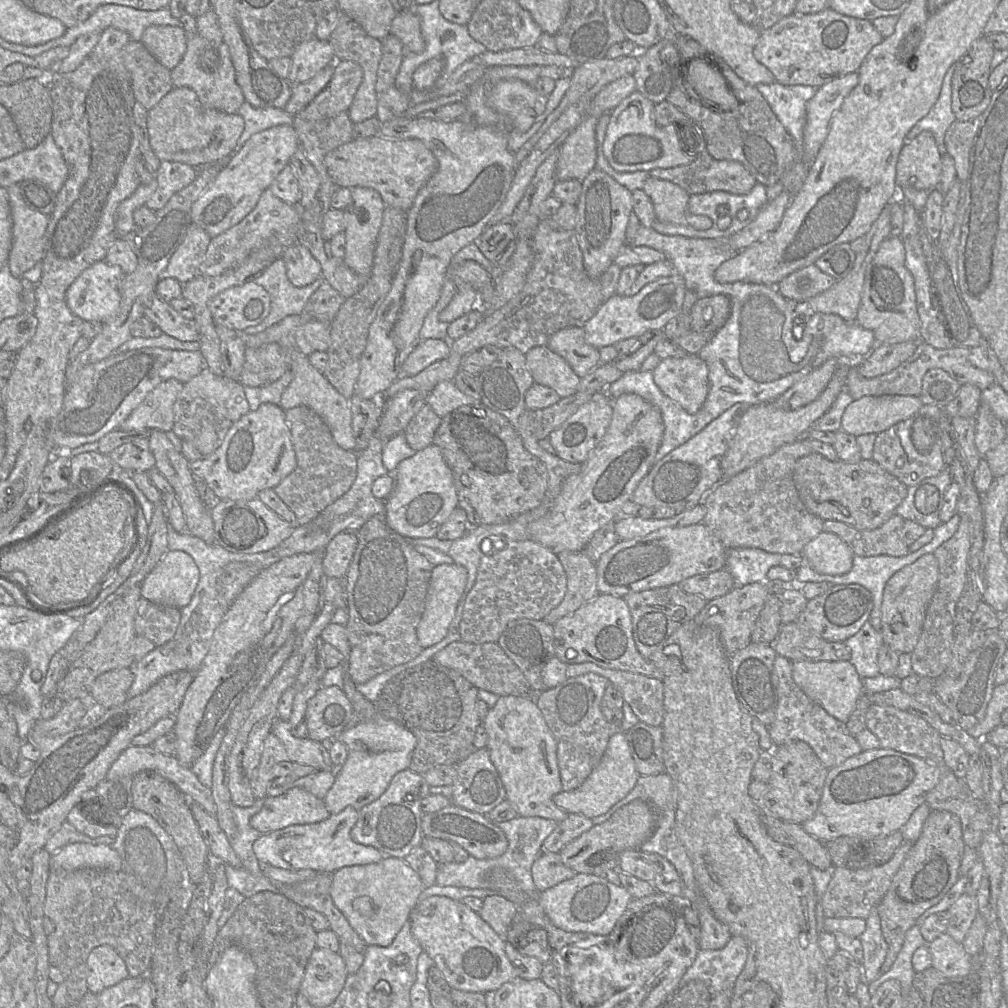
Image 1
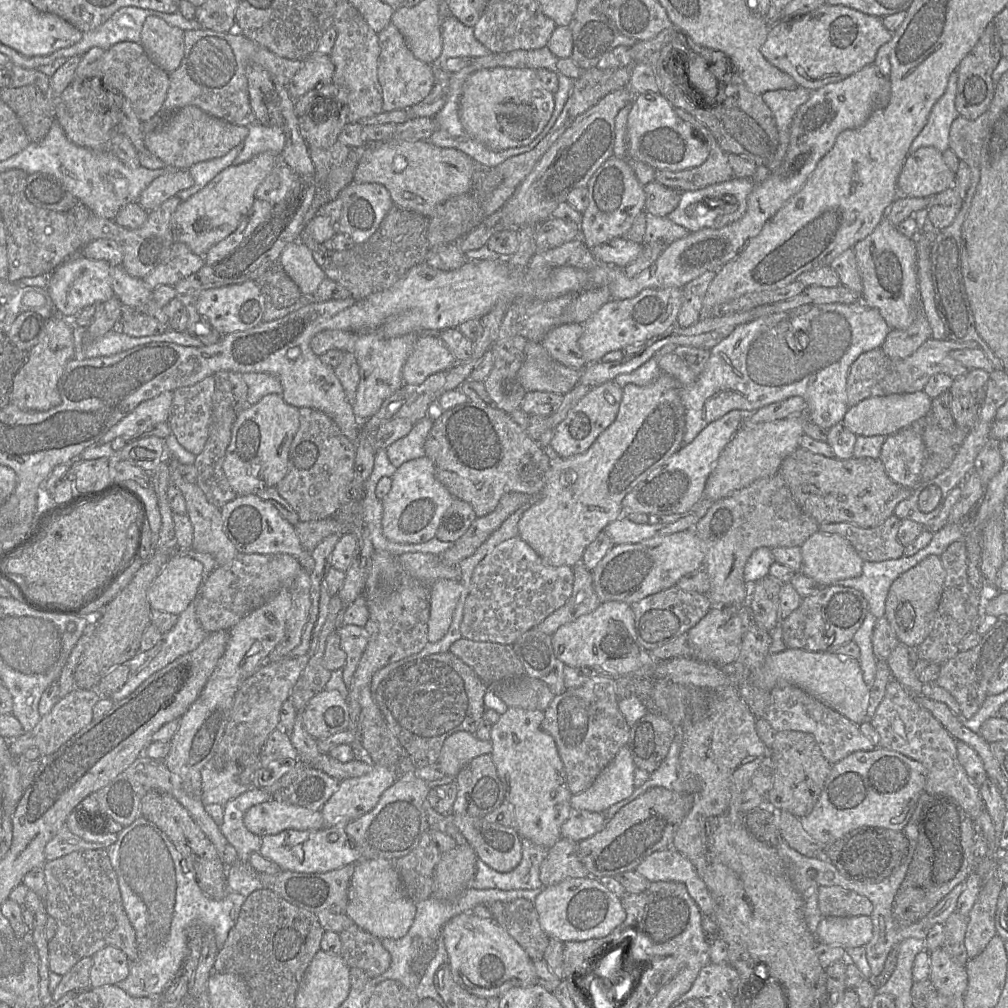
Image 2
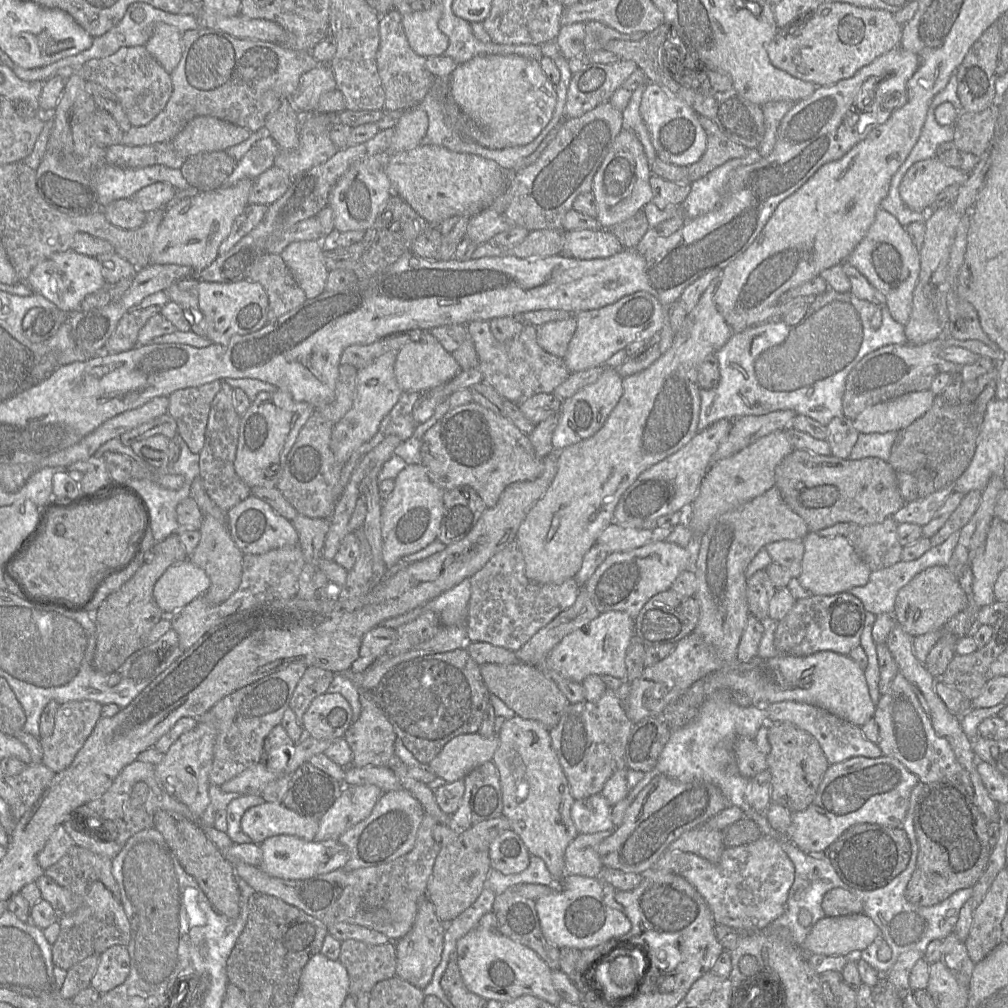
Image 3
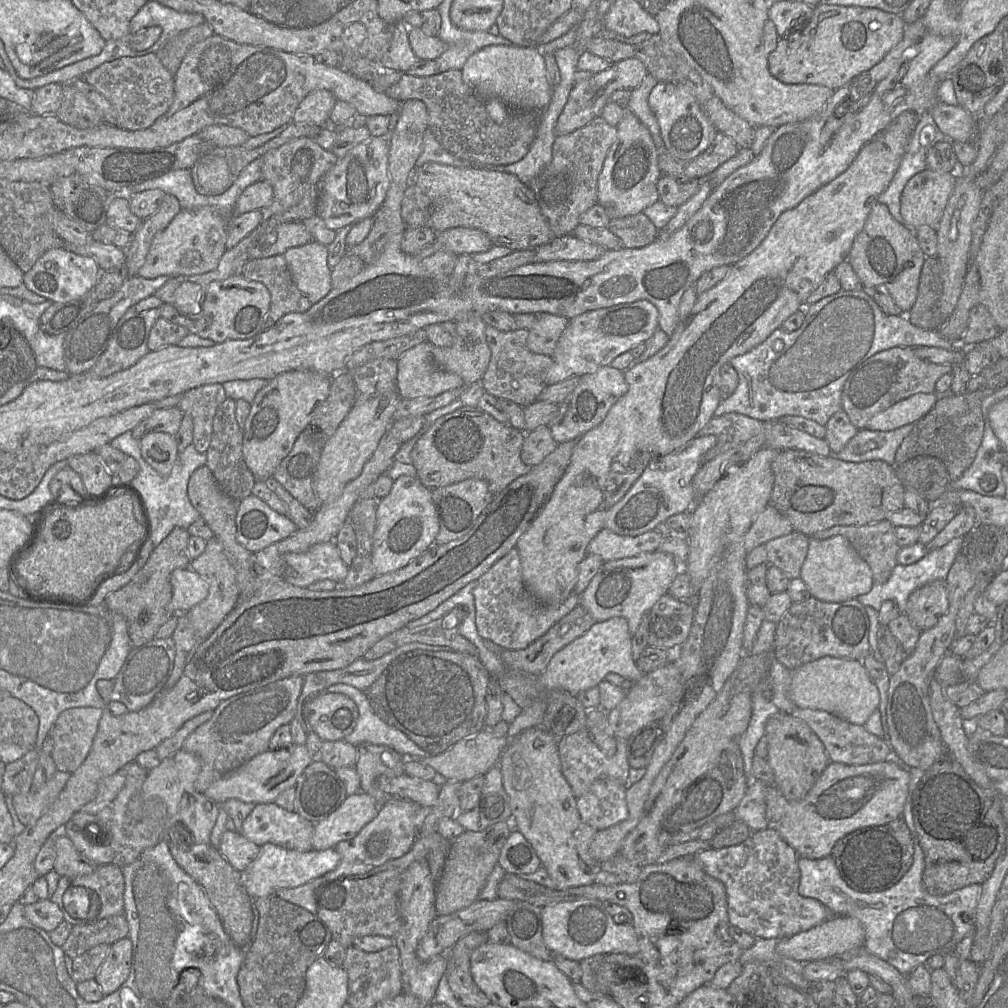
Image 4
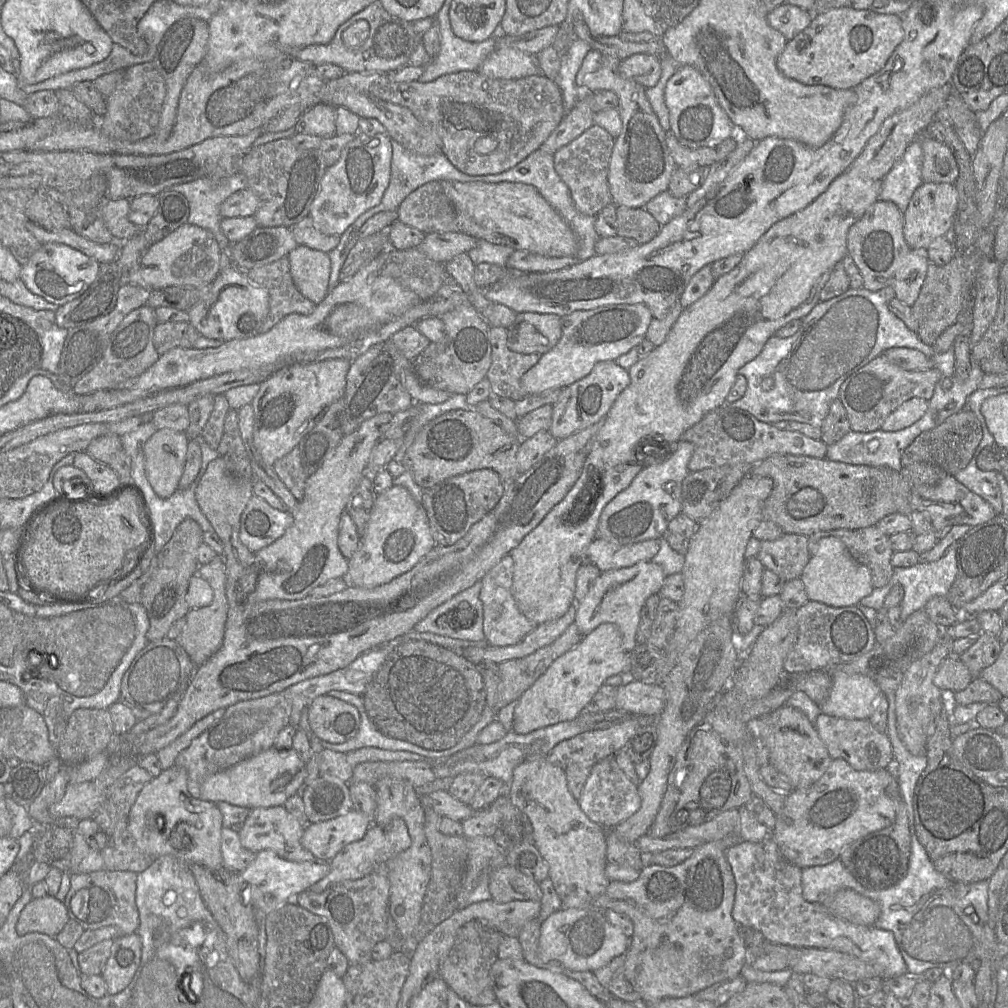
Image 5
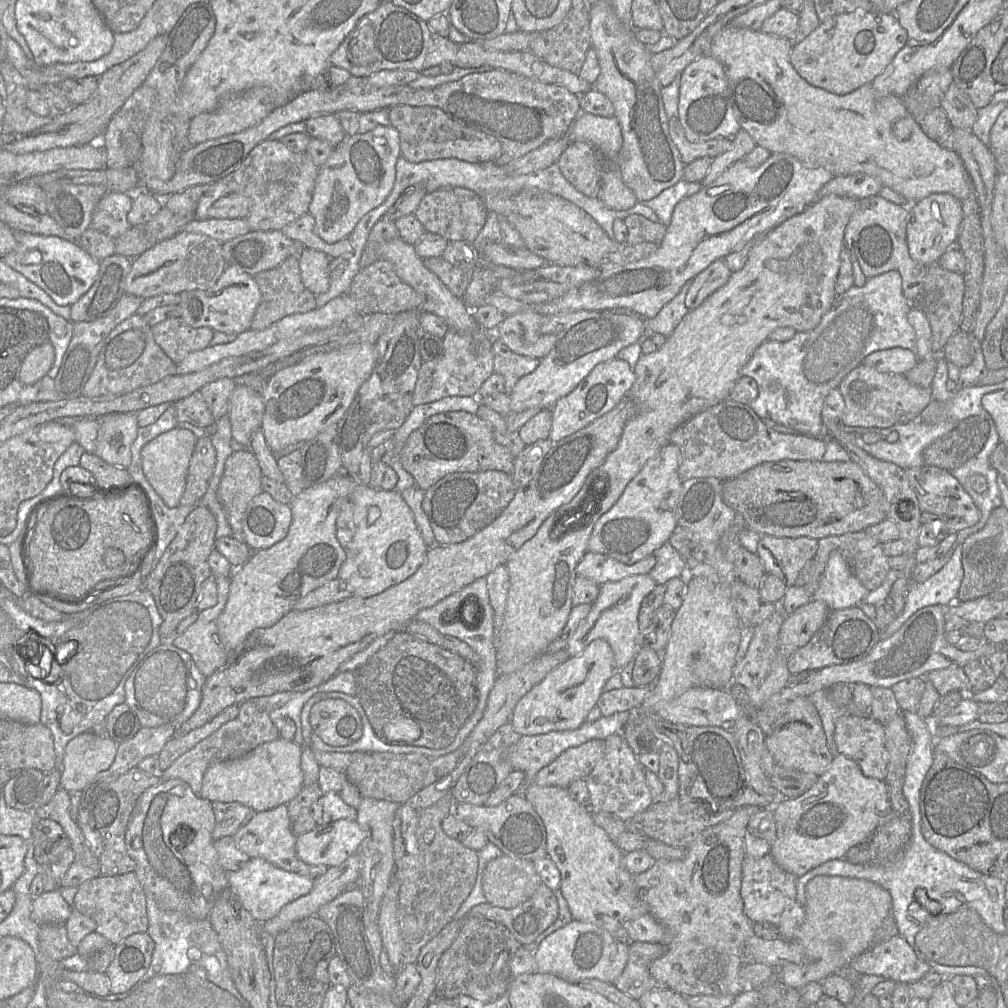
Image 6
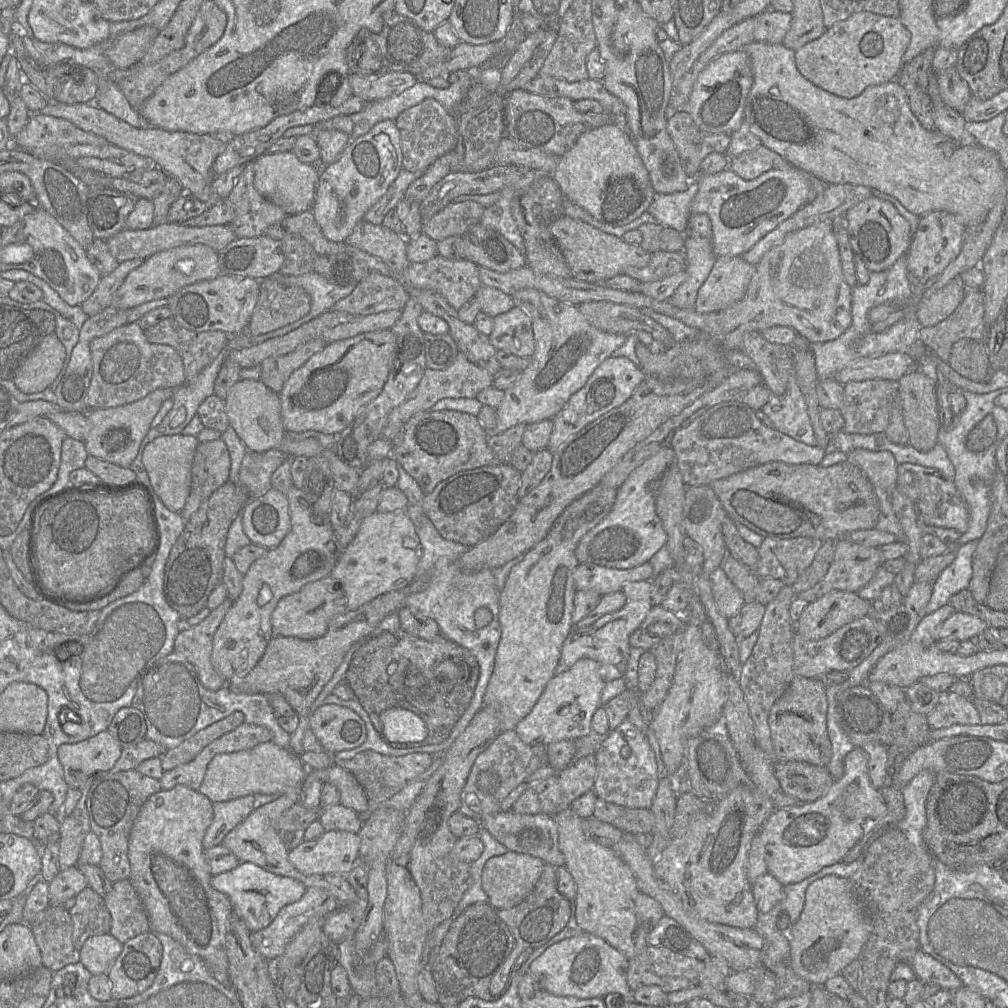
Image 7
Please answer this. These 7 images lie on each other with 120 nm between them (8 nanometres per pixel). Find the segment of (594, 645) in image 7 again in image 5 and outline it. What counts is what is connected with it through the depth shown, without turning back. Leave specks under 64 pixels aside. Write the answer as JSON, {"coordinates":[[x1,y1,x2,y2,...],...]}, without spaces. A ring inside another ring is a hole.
{"coordinates":[[652,560,640,561,633,566,602,572,587,595,576,602,575,623,582,636,592,632,603,623,616,625,622,636,623,648,631,653,638,645,636,633,640,622,640,611,648,597,659,593,665,574,662,567]]}

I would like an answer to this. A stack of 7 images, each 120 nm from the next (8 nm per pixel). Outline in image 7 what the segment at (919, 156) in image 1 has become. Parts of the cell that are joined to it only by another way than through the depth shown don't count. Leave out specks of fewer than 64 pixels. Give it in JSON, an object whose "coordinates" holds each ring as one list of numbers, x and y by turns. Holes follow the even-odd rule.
{"coordinates":[[932,211,919,217,917,230,911,236,907,252,907,268,928,286,960,253,966,227,947,211]]}

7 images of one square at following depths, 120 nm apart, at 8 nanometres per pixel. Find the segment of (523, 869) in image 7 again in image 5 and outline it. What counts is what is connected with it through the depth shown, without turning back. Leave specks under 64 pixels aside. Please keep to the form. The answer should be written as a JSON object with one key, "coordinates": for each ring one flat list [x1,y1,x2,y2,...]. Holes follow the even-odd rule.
{"coordinates":[[508,864,492,870,489,891,498,903,511,901,541,901,542,890,537,881]]}

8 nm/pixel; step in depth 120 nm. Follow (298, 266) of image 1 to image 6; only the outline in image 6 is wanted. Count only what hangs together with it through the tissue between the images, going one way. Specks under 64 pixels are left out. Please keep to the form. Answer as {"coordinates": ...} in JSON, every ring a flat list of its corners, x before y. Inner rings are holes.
{"coordinates":[[300,247,298,262,304,286,314,295,328,291,330,287,330,260,325,253]]}

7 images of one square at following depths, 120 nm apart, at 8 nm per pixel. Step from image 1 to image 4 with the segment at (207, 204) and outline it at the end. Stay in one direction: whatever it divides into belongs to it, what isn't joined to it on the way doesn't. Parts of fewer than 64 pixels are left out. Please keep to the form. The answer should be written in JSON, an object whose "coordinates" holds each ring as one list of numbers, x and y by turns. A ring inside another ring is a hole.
{"coordinates":[[212,207,182,209,170,224,154,237,137,276,146,279,160,276,193,276,214,270,226,251,228,222,229,218]]}

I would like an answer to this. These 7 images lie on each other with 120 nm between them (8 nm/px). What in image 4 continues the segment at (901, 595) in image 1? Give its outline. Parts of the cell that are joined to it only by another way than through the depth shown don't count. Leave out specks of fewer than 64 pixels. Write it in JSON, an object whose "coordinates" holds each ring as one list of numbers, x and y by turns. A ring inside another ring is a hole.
{"coordinates":[[932,581,908,598,905,615,921,631,935,626,948,609,948,591,945,581]]}

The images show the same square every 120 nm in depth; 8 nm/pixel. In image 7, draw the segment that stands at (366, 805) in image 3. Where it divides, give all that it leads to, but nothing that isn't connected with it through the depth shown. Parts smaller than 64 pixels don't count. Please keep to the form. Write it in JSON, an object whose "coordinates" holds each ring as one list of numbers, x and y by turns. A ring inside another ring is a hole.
{"coordinates":[[330,830,316,839,304,840,289,851,288,858,305,875,345,875,359,862,359,845,358,833]]}

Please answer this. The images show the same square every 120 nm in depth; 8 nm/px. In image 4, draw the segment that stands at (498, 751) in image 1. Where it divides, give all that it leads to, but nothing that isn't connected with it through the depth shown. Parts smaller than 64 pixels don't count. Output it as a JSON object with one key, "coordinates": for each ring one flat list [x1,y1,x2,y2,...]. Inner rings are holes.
{"coordinates":[[541,727,525,730,509,739,497,765,502,774,504,790,509,798,511,822,531,844,549,876,555,881,556,889,593,884,599,865,594,861,589,850,597,830,580,818,576,797,561,771,557,737]]}

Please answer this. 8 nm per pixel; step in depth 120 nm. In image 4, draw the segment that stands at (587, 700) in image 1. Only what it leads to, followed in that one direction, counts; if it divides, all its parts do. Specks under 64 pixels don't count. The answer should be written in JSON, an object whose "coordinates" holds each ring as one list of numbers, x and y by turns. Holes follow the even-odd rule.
{"coordinates":[[586,728,557,739,557,749,561,763,561,771,577,798,587,792,592,783,602,777,609,777,627,784,629,764,626,754,627,739,616,739,616,752,612,756,604,753,593,741]]}

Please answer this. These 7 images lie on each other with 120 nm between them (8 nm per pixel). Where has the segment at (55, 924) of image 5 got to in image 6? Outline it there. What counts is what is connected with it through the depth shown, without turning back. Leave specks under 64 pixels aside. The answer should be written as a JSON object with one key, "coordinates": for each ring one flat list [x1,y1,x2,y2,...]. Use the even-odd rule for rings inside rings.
{"coordinates":[[59,889,48,891,32,900,31,918,38,924,65,923,71,909]]}

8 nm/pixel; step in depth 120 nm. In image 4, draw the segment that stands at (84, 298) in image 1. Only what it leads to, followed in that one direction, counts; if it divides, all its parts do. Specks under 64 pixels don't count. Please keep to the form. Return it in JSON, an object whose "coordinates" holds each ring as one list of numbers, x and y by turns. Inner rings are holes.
{"coordinates":[[64,247,52,248,44,252,32,266,24,273,23,284,35,294,44,297,53,303,66,303,79,299,91,291,99,280,101,269,90,257,75,254]]}

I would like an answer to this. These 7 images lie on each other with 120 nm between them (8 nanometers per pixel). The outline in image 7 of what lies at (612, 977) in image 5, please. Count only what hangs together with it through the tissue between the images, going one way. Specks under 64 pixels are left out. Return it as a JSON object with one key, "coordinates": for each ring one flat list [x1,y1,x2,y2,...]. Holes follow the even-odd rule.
{"coordinates":[[648,945,639,955,629,959,627,984,632,992,643,986,656,985,668,994,698,986,704,966,704,961,682,955,663,946]]}

